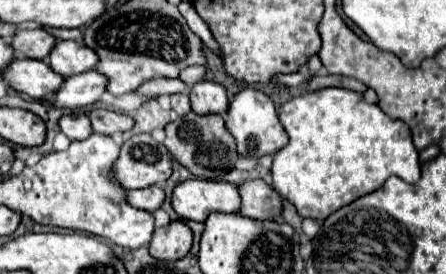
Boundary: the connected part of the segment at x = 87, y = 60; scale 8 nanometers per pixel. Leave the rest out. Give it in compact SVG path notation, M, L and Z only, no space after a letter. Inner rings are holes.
M59 41L49 55L49 67L63 77L85 73L95 65L97 53L91 51L91 47L85 47L85 43L77 41Z

